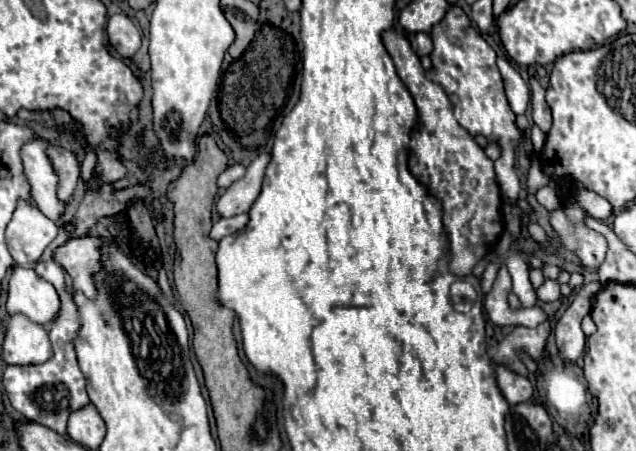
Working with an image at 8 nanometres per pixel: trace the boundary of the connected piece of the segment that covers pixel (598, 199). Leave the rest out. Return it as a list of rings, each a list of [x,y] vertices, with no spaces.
[[[578,192],[578,196],[574,196],[574,200],[594,218],[598,220],[608,220],[612,216],[612,206],[606,198],[594,194],[594,192]]]

